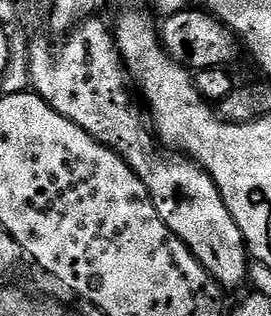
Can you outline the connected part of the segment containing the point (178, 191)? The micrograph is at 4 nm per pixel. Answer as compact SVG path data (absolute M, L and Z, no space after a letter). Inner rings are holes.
M90 19L77 26L72 33L64 38L58 53L52 53L49 45L45 41L34 40L29 47L29 66L31 67L30 86L32 92L40 95L45 102L63 119L71 119L87 135L91 135L101 145L107 145L126 161L139 175L139 179L147 187L151 199L155 203L155 211L159 211L159 219L169 228L170 233L184 243L199 259L199 263L212 277L221 284L222 289L232 291L237 289L247 281L250 262L247 258L247 237L243 232L242 226L227 211L223 203L223 195L217 190L217 184L214 183L209 174L192 159L186 159L181 155L169 155L173 157L164 157L160 153L159 142L147 120L146 114L137 110L137 105L133 102L133 97L129 94L129 85L131 89L131 78L129 71L125 67L125 61L121 57L121 52L117 50L117 38L114 30L105 21Z

